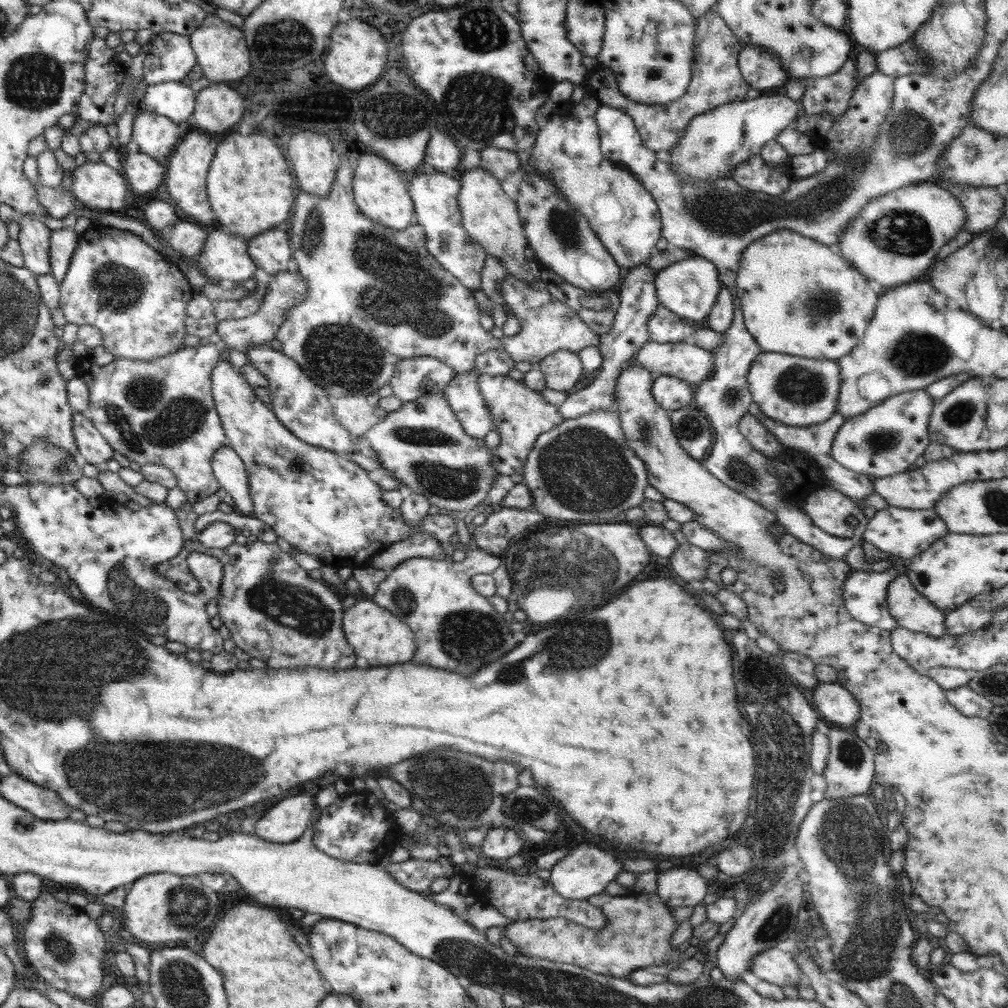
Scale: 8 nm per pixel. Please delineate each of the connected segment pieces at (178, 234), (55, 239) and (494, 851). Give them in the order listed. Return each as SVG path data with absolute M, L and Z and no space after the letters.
M179 220L172 229L170 248L179 256L198 256L206 242L206 230L192 224L192 222L182 222Z
M62 228L51 232L49 261L51 273L58 284L62 282L63 276L68 271L72 254L74 250L76 250L76 245L78 244L78 239L79 236L73 228Z
M508 827L490 828L477 850L491 859L502 860L521 853L524 839L514 829Z

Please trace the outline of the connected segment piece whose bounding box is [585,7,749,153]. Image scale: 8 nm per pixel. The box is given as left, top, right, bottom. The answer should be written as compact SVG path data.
M716 7L696 18L694 31L696 56L693 58L692 78L682 98L674 102L650 106L630 101L619 92L617 80L607 66L598 62L598 65L591 71L587 70L585 87L588 94L598 99L600 103L628 114L633 119L642 144L655 153L658 150L671 152L676 143L684 137L688 121L692 121L696 115L724 104L744 101L747 98L746 92L749 84L744 80L737 63L739 52L744 44L734 36L732 29L718 14Z

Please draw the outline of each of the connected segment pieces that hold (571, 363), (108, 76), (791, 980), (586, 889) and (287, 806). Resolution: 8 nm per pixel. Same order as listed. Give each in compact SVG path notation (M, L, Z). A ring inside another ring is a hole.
M562 349L540 360L536 367L543 372L544 386L560 392L576 386L585 374L578 354Z
M94 36L90 43L87 59L85 60L85 89L78 100L76 109L76 117L79 121L85 124L98 124L100 126L107 126L110 124L117 124L118 116L114 111L114 103L119 95L119 88L121 82L126 77L128 67L122 62L114 48L106 45L106 38Z
M778 947L769 948L754 957L749 970L758 978L781 987L796 987L801 982L802 972L796 957Z
M582 843L572 849L572 853L569 853L564 859L556 862L554 868L550 870L549 883L560 896L572 900L582 900L604 893L606 886L622 871L624 871L624 865L622 865L620 856L610 853L605 847Z
M290 796L271 806L256 822L256 834L268 842L290 843L303 835L316 819L319 808L313 796Z

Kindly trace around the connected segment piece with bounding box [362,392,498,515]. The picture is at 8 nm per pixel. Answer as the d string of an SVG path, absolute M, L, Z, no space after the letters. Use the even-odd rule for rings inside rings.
M443 392L421 396L414 402L403 402L398 410L389 412L382 422L372 426L362 437L374 449L383 468L389 470L394 478L401 480L404 487L425 496L430 504L438 508L446 508L464 515L483 502L488 496L492 482L498 478L497 470L491 461L494 448L487 449L483 438L474 438L464 432L459 418L448 405L448 398Z

